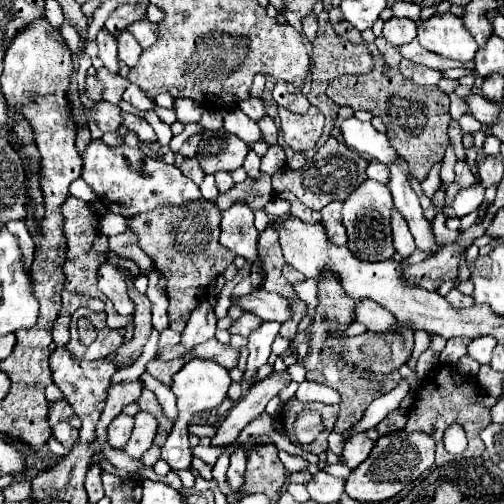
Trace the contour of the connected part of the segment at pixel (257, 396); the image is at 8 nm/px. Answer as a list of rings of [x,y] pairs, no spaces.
[[[284,370],[284,372],[272,372],[268,378],[260,380],[256,386],[252,386],[250,392],[248,392],[248,396],[244,396],[240,402],[236,402],[230,408],[230,412],[226,414],[226,418],[218,426],[218,432],[212,438],[210,446],[218,448],[218,446],[228,446],[230,442],[234,442],[238,438],[238,434],[254,418],[258,418],[264,412],[264,408],[270,402],[270,398],[274,398],[276,394],[280,394],[290,382],[292,382],[292,378]]]

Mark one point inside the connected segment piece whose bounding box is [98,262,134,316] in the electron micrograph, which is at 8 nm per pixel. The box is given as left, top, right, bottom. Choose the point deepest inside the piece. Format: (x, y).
(110, 281)

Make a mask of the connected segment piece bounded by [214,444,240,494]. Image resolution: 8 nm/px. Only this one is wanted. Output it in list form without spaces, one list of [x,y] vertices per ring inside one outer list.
[[[230,444],[230,448],[224,450],[224,452],[220,454],[218,462],[214,464],[214,480],[218,482],[218,486],[220,486],[220,490],[222,490],[224,494],[230,492],[230,486],[226,484],[226,470],[228,470],[228,464],[230,464],[230,456],[232,456],[238,448],[240,448],[238,444]]]

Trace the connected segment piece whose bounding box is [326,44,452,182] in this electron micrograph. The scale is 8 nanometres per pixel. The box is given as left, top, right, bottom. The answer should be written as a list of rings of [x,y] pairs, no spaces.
[[[374,44],[370,52],[376,60],[376,68],[366,76],[340,76],[328,84],[328,98],[338,106],[350,106],[352,110],[368,110],[370,114],[386,120],[388,138],[396,152],[408,162],[408,170],[422,182],[428,170],[444,158],[448,146],[448,124],[450,124],[450,98],[440,92],[438,86],[418,86],[404,78],[398,68],[388,68],[382,54]]]

